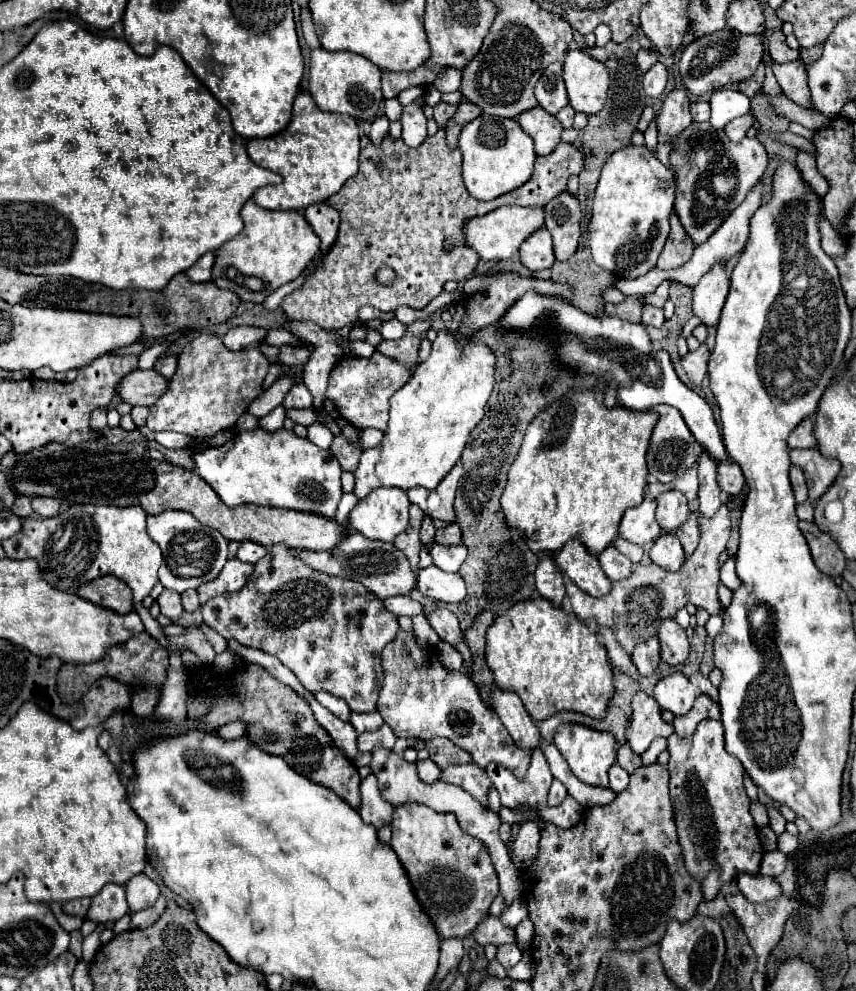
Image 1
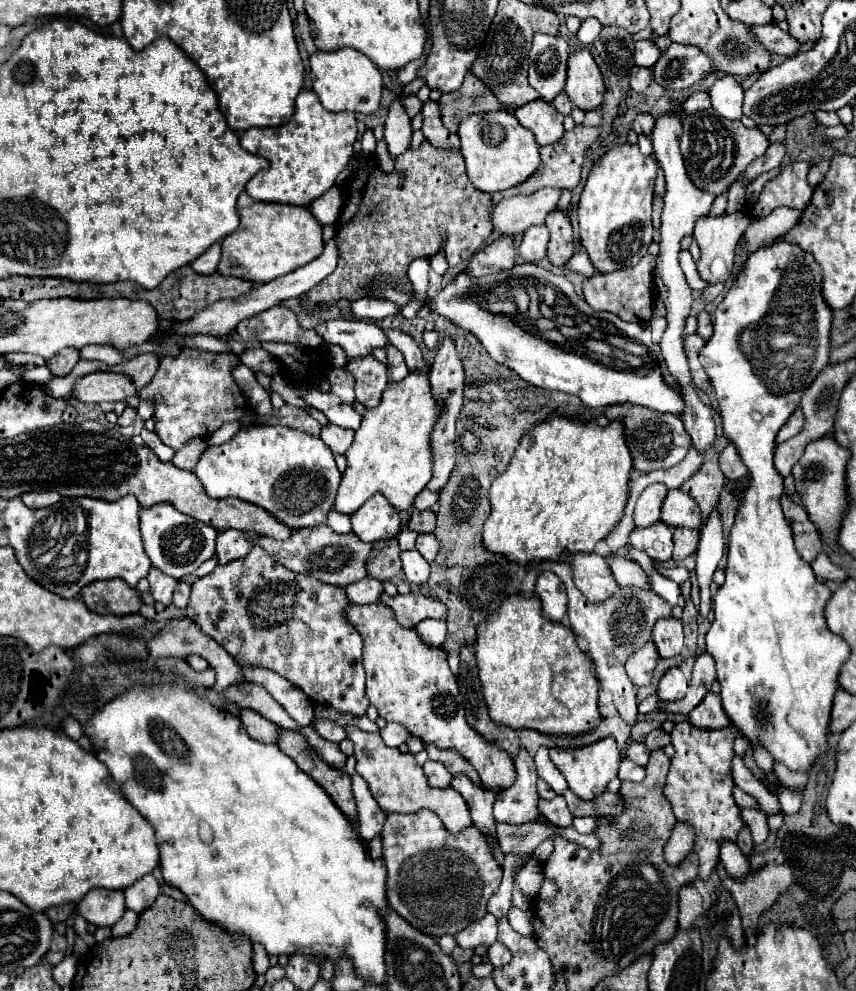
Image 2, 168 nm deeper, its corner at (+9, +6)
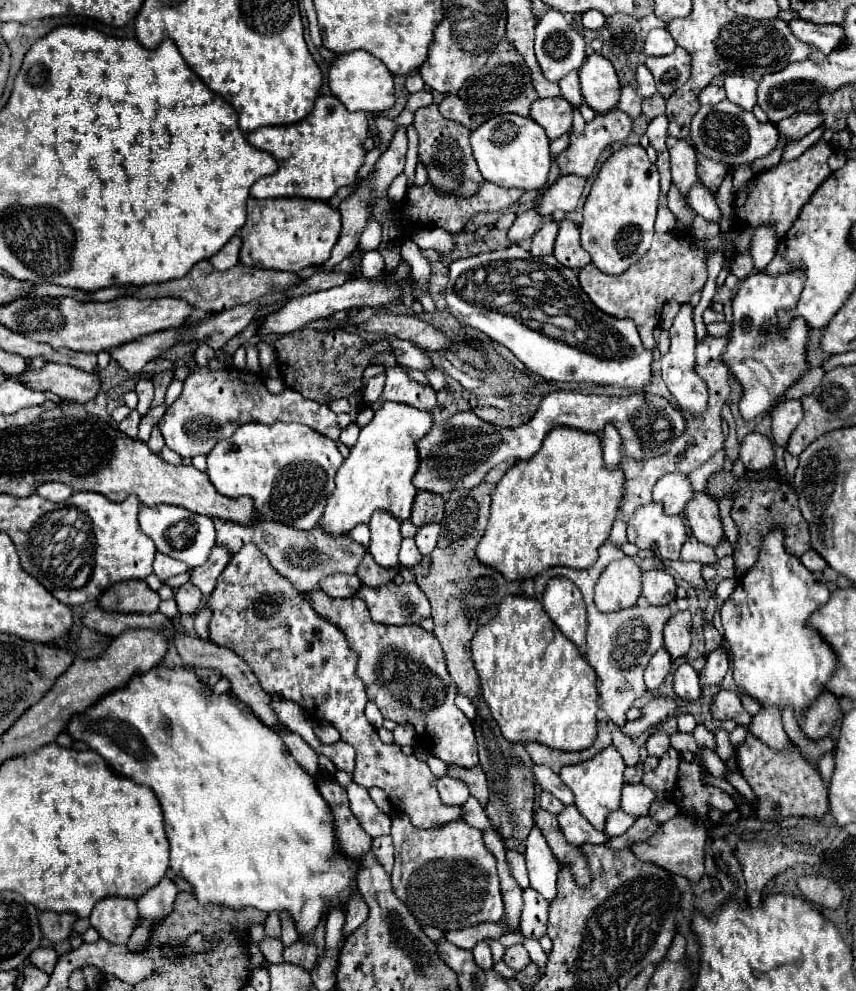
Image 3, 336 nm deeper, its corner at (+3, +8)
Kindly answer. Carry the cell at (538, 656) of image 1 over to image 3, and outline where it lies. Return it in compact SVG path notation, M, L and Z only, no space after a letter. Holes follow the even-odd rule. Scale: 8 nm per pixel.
M510 596L502 600L498 614L472 638L472 662L480 680L480 694L488 704L492 718L510 742L538 742L554 750L580 752L596 740L596 710L598 710L598 684L592 666L578 652L544 612L536 598Z

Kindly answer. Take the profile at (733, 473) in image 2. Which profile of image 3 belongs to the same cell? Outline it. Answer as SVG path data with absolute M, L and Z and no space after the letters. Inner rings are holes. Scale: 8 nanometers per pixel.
M746 434L740 446L740 458L748 470L764 470L774 462L774 444L764 434Z

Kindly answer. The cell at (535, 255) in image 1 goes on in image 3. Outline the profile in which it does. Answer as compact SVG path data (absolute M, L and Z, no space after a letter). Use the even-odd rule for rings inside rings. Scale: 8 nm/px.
M544 222L544 224L540 226L540 230L532 236L530 254L534 254L534 256L552 254L556 234L558 234L558 224L556 224L556 222Z

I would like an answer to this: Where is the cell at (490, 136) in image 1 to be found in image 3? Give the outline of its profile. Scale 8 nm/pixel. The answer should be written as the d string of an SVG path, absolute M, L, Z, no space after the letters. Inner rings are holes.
M498 114L476 128L470 142L484 180L504 188L520 190L540 190L548 182L550 140L544 134L544 128L538 126L532 118L524 118L518 114Z

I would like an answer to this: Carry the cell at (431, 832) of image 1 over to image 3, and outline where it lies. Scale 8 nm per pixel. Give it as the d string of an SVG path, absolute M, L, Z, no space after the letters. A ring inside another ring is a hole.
M396 814L392 818L392 838L396 848L396 868L392 874L394 894L420 924L440 930L460 930L480 922L498 922L502 918L504 904L496 874L496 858L486 850L478 828L456 820L442 828L420 830L410 824L406 814Z

